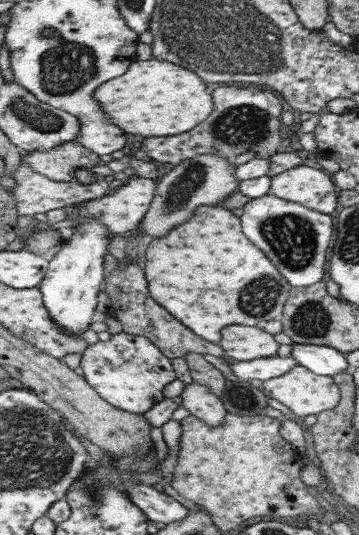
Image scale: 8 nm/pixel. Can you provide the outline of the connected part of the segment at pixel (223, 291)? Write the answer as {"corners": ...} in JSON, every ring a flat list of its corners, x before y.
{"corners":[[208,206,208,210,200,210,200,214,196,214,196,218,188,222,188,226,180,226,180,230,174,230,168,238,164,238,164,242,156,242,156,246,152,246,152,250,145,250,145,259,144,276,148,280,150,296,154,300,158,300,170,314,176,314,176,318,180,318,180,322,184,322,186,326,190,327,194,333,200,335,204,340,219,343,223,338,224,328,228,326,246,325,260,327,271,320,283,320,285,305,290,297,293,286,280,270,274,266,274,262,268,260,268,256,258,246,254,246,254,242,250,242,246,238,246,234,242,232,240,218,223,206]]}

